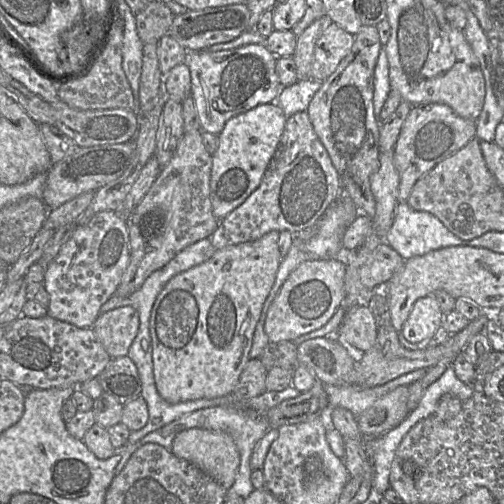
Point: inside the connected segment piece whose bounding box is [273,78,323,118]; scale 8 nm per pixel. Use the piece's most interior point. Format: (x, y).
(296, 98)

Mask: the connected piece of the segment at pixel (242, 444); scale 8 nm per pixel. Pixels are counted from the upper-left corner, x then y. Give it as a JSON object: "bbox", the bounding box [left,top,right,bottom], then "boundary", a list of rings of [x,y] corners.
{"bbox":[114,385,301,498],"boundary":[[[291,385],[282,391],[265,391],[263,394],[253,397],[244,402],[234,402],[234,405],[227,406],[217,406],[210,408],[203,408],[191,412],[187,415],[184,415],[175,421],[166,424],[153,432],[148,433],[142,439],[138,440],[134,444],[126,443],[125,446],[118,450],[121,454],[121,460],[116,465],[114,469],[114,475],[120,473],[120,471],[125,466],[126,462],[129,460],[130,456],[142,445],[147,443],[156,443],[168,451],[171,451],[172,443],[175,436],[183,430],[190,428],[200,428],[200,429],[208,429],[213,431],[223,431],[229,434],[234,440],[240,455],[240,463],[235,476],[235,480],[233,485],[227,489],[226,498],[229,496],[240,496],[242,498],[246,498],[253,492],[254,487],[251,483],[251,466],[250,466],[250,458],[252,452],[258,443],[258,441],[270,430],[273,428],[268,428],[268,424],[265,421],[264,414],[266,412],[280,404],[284,400],[288,400],[291,398],[295,398],[299,396],[301,393],[296,390]]]}

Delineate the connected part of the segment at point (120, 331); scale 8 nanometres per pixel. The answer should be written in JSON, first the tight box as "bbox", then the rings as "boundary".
{"bbox":[92,306,139,358],"boundary":[[[124,306],[99,314],[92,329],[111,358],[126,356],[139,329],[139,313]]]}

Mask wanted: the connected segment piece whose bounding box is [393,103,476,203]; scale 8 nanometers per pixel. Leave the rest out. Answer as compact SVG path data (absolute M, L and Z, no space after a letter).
M445 104L415 105L409 112L393 149L394 165L399 174L398 203L406 201L416 181L437 163L449 157L476 134L476 120L457 115Z

